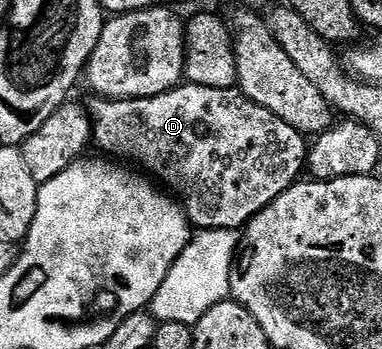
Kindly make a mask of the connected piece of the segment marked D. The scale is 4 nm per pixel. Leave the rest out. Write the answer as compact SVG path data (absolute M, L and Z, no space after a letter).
M182 83L178 85L176 89L170 89L168 93L160 93L157 97L93 99L93 102L88 102L87 112L93 122L92 144L94 146L98 145L98 147L105 152L102 154L108 155L110 158L120 159L125 163L138 161L138 163L142 165L140 168L144 170L146 174L156 178L156 180L176 198L181 208L184 209L185 214L189 217L190 226L197 231L202 229L240 230L242 227L248 225L256 213L263 211L275 198L279 195L283 195L283 191L290 189L298 178L302 176L303 170L307 165L306 138L295 127L291 127L291 123L283 123L283 119L279 119L271 111L259 107L251 99L247 99L244 93L238 91L236 88L216 89L215 87L203 87L202 85Z

